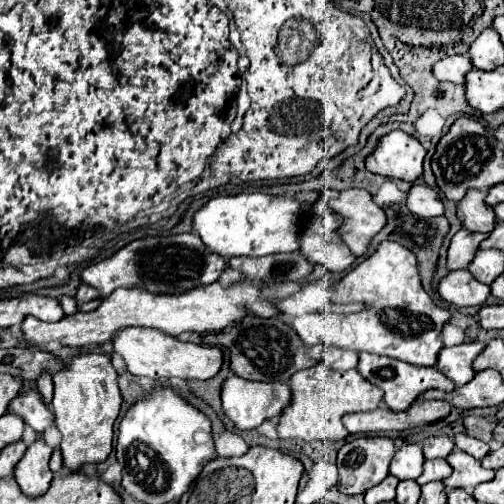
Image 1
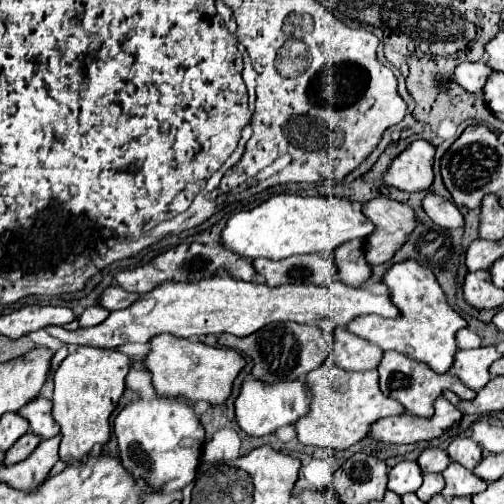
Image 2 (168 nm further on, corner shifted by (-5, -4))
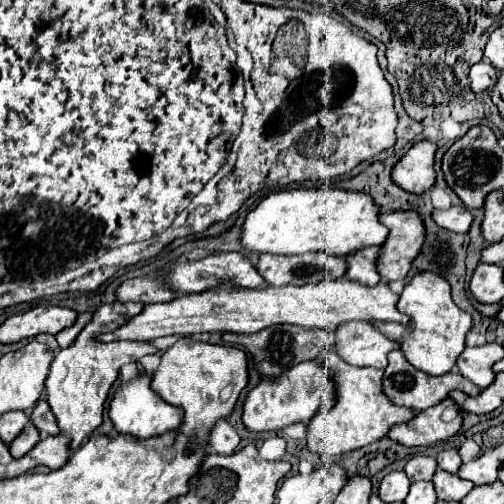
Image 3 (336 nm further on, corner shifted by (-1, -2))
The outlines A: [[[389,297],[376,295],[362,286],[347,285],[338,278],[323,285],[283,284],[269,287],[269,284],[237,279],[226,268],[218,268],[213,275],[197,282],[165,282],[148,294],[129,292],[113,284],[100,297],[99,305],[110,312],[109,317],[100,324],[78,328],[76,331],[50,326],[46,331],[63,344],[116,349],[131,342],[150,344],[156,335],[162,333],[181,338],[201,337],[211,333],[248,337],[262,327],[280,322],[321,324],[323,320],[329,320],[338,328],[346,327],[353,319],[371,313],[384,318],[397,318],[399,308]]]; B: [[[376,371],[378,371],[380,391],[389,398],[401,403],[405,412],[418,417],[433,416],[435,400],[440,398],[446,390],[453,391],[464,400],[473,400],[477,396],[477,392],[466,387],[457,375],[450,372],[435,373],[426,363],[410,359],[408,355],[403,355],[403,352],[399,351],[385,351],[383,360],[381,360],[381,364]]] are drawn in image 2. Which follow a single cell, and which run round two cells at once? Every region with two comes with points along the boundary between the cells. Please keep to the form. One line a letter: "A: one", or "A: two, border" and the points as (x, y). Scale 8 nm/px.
A: two, border (140, 294), (128, 306), (110, 312)
B: one

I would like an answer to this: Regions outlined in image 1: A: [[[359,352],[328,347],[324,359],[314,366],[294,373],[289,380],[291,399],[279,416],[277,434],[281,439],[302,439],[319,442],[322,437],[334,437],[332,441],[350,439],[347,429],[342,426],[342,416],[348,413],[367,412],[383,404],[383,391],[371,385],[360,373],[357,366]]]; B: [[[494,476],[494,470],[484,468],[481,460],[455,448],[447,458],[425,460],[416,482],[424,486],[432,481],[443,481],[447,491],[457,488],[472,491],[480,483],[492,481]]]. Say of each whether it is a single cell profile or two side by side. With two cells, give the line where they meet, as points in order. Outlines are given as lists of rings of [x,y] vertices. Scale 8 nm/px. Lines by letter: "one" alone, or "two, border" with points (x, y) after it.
A: two, border (322, 361), (335, 369), (356, 369)
B: two, border (446, 458), (445, 460), (452, 471), (442, 480)

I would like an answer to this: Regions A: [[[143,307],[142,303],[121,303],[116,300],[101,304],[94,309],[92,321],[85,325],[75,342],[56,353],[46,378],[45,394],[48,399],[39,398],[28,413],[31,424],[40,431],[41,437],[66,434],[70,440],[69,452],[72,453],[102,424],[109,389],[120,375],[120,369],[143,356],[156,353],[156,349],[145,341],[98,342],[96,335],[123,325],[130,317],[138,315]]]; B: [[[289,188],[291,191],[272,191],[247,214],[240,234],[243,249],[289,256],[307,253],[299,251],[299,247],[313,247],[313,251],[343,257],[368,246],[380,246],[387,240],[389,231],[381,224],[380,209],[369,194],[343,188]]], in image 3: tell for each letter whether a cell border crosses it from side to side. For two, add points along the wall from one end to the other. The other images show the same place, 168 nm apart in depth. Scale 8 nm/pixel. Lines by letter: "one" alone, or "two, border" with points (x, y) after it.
A: two, border (46, 400), (53, 416), (61, 432)
B: one

